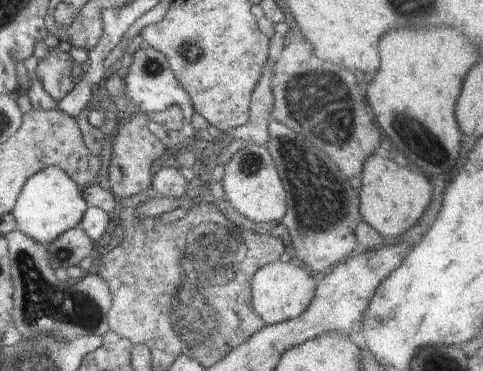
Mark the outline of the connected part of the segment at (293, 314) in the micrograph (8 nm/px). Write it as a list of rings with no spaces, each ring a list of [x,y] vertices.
[[[296,260],[277,261],[262,266],[252,280],[252,306],[267,325],[273,325],[301,316],[315,296],[316,284],[309,270]]]

